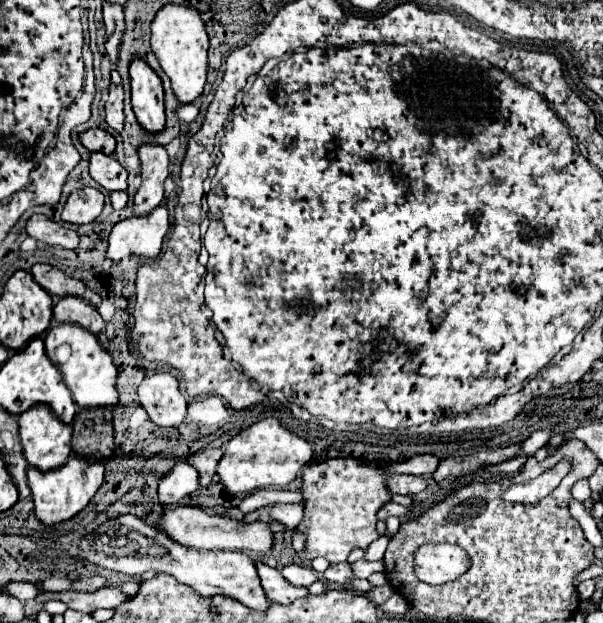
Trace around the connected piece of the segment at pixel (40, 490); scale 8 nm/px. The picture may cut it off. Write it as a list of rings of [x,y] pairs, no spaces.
[[[70,456],[66,464],[50,470],[38,472],[38,468],[28,468],[28,486],[34,498],[34,512],[44,524],[56,524],[76,516],[96,494],[104,480],[104,464],[100,460],[80,460],[80,456]]]

